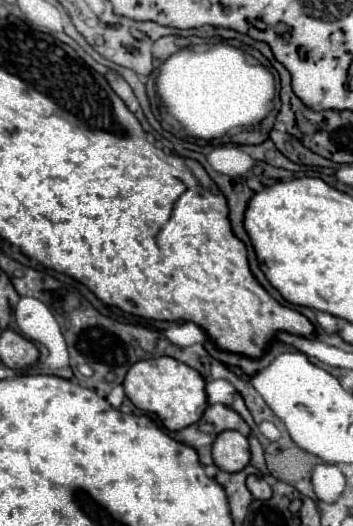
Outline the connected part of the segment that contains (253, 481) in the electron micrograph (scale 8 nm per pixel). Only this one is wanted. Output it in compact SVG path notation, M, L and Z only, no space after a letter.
M248 476L246 486L248 486L248 490L252 492L252 496L258 498L258 500L268 500L268 498L272 496L272 490L270 490L270 486L264 482L262 476Z

